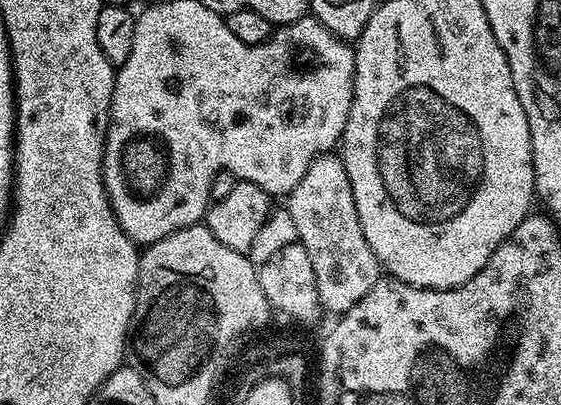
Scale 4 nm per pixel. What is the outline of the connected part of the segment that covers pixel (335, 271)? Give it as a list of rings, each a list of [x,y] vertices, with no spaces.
[[[323,154],[315,156],[308,166],[304,178],[288,193],[288,211],[292,222],[296,222],[296,230],[304,250],[308,250],[308,258],[312,258],[312,270],[316,270],[316,286],[318,297],[327,313],[341,314],[347,312],[376,282],[380,279],[380,265],[372,246],[368,246],[368,238],[364,238],[364,230],[360,230],[360,218],[356,214],[356,202],[352,198],[352,186],[348,174],[342,165],[341,155]]]

